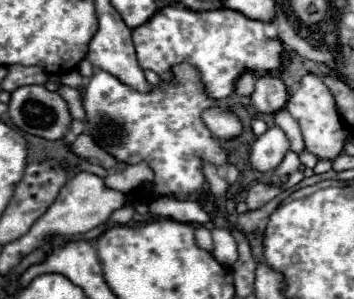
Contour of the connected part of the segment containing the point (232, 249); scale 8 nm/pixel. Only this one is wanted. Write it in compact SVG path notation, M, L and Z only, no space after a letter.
M216 227L212 231L212 239L214 239L214 249L212 249L214 259L218 259L218 263L222 263L224 267L234 265L238 259L238 247L236 247L236 241L230 235L230 231Z

